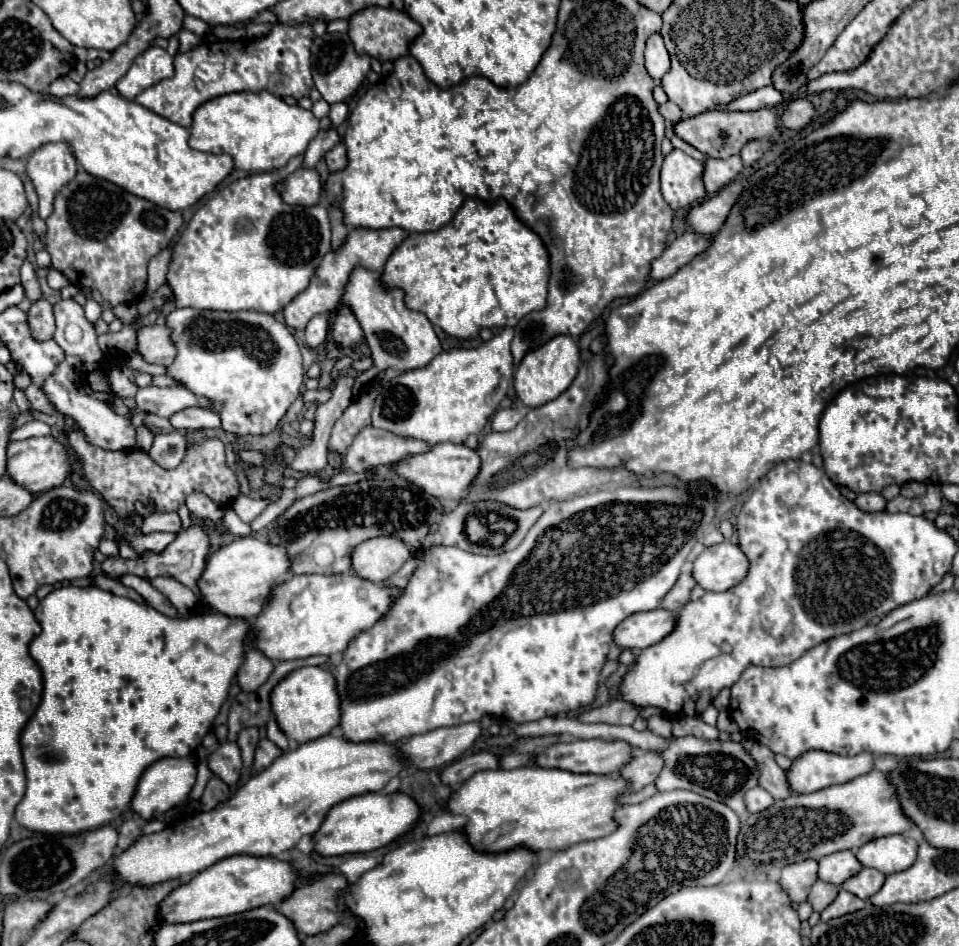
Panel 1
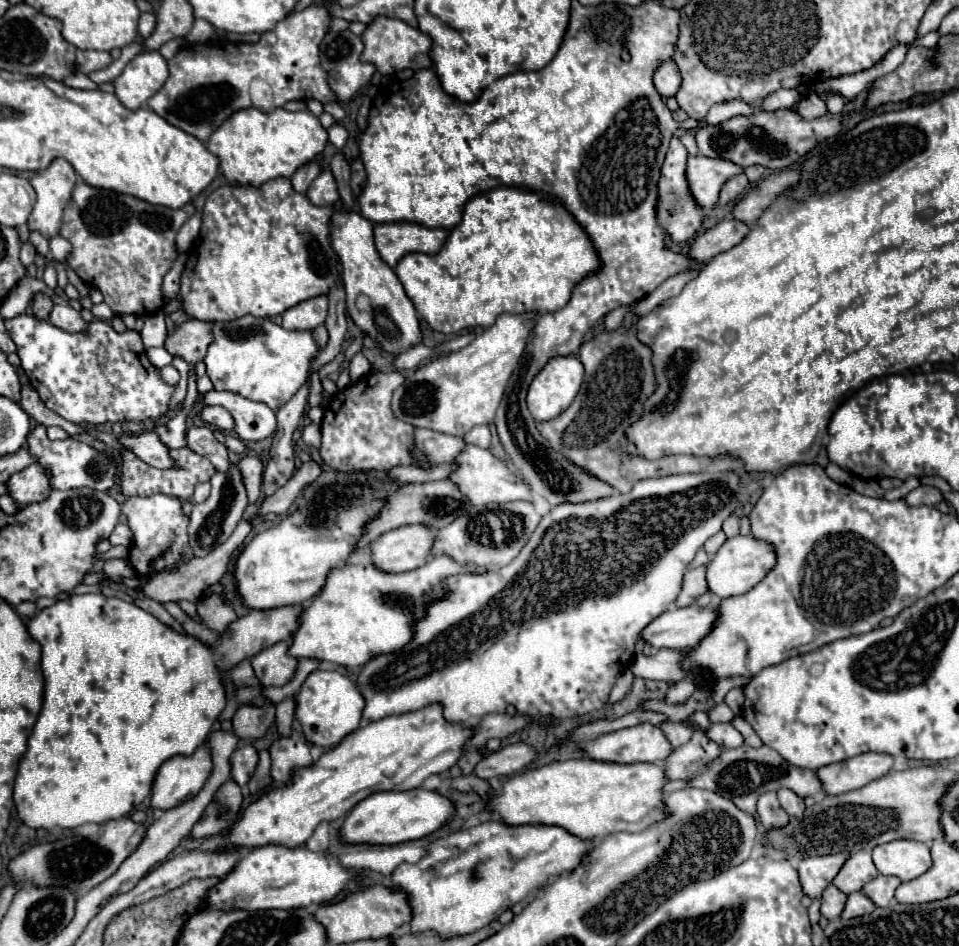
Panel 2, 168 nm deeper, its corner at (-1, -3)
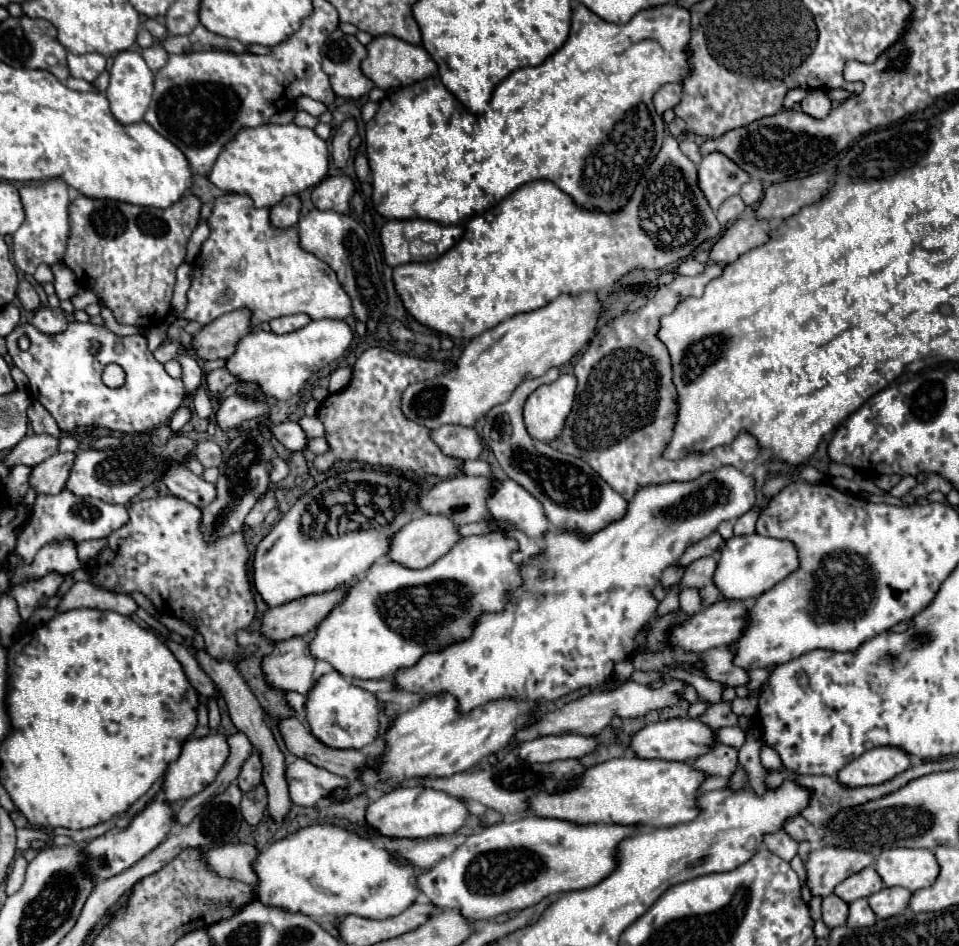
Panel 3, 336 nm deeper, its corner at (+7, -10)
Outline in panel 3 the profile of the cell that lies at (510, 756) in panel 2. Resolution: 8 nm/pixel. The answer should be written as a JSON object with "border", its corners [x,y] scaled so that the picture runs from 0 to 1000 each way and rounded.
{"border":[[[602,776],[566,778],[554,784],[545,784],[541,789],[541,801],[547,805],[560,805],[560,808],[606,801],[618,795],[620,786],[623,786],[620,778],[602,778]]]}

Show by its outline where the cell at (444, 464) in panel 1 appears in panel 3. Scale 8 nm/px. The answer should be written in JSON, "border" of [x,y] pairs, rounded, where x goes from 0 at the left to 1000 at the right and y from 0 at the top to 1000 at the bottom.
{"border":[[[527,505],[527,510],[518,514],[518,522],[510,526],[510,541],[514,548],[539,556],[552,569],[564,569],[572,558],[564,531],[531,505]]]}

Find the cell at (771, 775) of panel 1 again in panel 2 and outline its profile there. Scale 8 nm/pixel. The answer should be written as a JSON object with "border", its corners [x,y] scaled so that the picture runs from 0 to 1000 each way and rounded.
{"border":[[[810,836],[810,840],[812,840],[812,847],[814,847],[814,853],[823,862],[837,864],[837,857],[839,857],[837,845],[831,845],[831,840],[827,840],[827,836]]]}

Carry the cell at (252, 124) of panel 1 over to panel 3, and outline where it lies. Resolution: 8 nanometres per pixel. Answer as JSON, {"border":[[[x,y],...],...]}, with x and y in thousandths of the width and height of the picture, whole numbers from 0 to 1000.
{"border":[[[272,131],[249,137],[230,159],[226,171],[218,180],[218,192],[235,203],[258,205],[266,218],[287,218],[299,205],[314,205],[331,197],[343,180],[341,152],[328,144],[324,135],[310,131]]]}

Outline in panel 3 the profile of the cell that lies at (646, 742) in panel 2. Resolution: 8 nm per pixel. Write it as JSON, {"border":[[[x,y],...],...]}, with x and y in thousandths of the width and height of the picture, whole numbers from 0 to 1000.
{"border":[[[693,761],[670,767],[664,776],[658,778],[656,793],[670,803],[702,803],[702,805],[716,805],[725,803],[727,799],[735,797],[743,789],[743,772],[729,761]]]}

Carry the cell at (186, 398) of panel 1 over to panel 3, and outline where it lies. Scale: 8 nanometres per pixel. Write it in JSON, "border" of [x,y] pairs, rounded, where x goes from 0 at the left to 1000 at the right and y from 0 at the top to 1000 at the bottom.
{"border":[[[274,442],[272,450],[278,452],[299,476],[316,476],[318,469],[320,469],[320,461],[316,459],[316,455],[310,446],[299,444],[299,446],[293,446],[293,448],[287,448],[281,442]]]}

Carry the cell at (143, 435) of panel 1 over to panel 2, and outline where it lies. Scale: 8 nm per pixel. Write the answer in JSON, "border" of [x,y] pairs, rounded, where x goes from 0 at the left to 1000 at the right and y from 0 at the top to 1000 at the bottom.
{"border":[[[199,386],[197,388],[197,403],[195,403],[195,420],[191,424],[191,430],[189,434],[182,437],[180,443],[176,443],[172,449],[164,449],[162,458],[168,462],[168,466],[172,470],[176,470],[178,475],[189,475],[189,473],[195,473],[195,464],[193,464],[193,445],[203,428],[208,420],[208,413],[205,413],[205,396],[203,396],[203,388]]]}

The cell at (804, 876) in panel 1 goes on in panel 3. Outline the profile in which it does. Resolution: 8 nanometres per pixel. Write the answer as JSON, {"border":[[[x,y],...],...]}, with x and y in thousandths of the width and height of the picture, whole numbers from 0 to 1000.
{"border":[[[858,894],[854,899],[848,899],[839,909],[839,937],[846,941],[848,947],[864,947],[875,932],[900,920],[908,911],[910,905],[904,901]]]}

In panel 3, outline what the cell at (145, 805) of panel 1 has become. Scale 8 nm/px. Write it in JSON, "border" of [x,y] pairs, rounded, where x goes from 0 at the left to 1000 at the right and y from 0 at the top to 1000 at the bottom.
{"border":[[[218,776],[214,780],[197,780],[191,786],[191,795],[189,795],[187,803],[178,805],[172,816],[172,825],[170,825],[170,833],[168,833],[172,839],[172,848],[185,850],[189,846],[197,846],[205,837],[210,837],[214,831],[218,831],[222,827],[222,822],[226,820],[228,812],[233,810],[237,797],[239,797],[239,789],[235,784],[235,778],[230,778],[230,776]]]}

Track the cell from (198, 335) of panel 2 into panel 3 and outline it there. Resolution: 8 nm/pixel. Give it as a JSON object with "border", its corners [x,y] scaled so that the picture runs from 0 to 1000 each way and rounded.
{"border":[[[245,328],[212,345],[199,357],[199,374],[208,381],[239,378],[245,372],[249,357],[262,349],[260,334],[260,328]]]}

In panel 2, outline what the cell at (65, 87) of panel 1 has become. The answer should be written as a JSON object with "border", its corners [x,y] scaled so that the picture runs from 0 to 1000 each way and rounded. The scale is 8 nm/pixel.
{"border":[[[82,75],[72,79],[66,88],[72,92],[78,92],[78,94],[101,94],[101,88],[97,88],[89,77],[82,77]]]}

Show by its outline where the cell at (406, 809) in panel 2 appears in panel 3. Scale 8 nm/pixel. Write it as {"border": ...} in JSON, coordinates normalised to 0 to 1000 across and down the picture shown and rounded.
{"border":[[[439,829],[412,833],[410,837],[387,848],[381,858],[383,871],[404,886],[449,886],[458,882],[472,882],[485,871],[485,863],[487,854],[483,846]]]}

